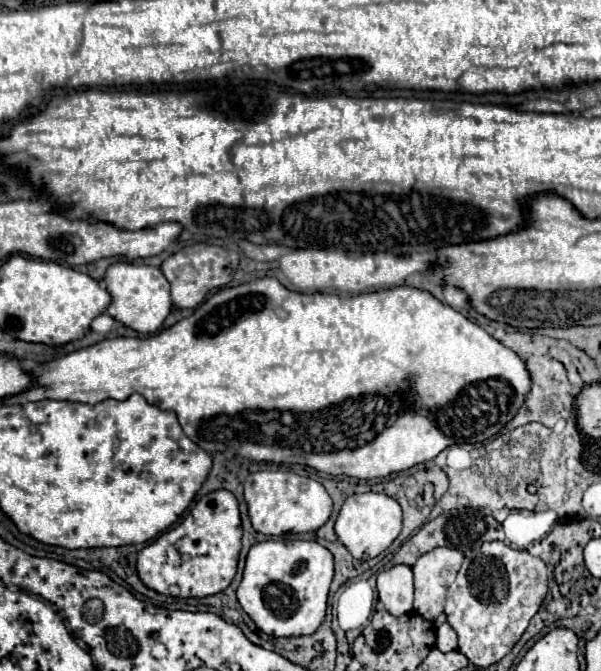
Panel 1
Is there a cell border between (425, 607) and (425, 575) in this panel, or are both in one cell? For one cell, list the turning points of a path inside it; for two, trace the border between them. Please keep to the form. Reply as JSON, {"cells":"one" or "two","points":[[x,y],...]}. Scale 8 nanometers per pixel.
{"cells":"one","points":[[432,577]]}

